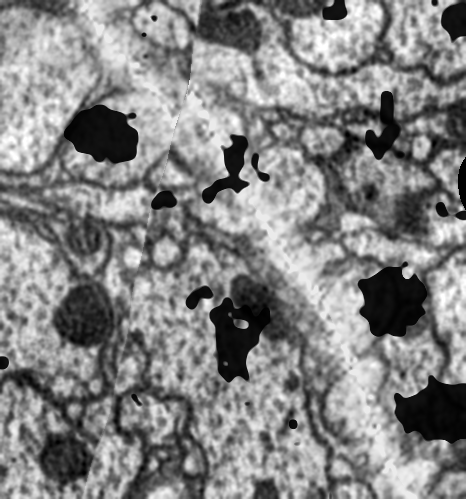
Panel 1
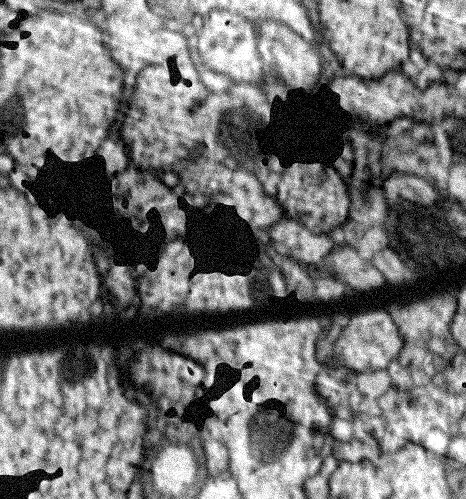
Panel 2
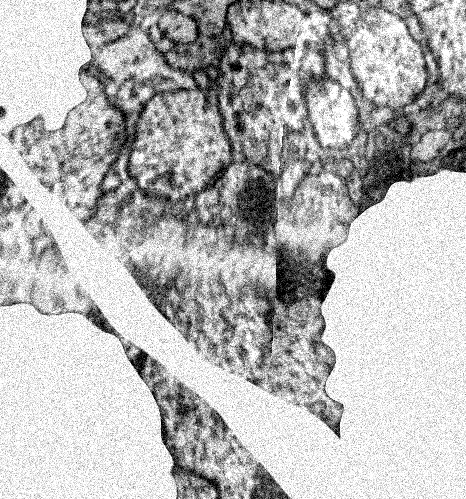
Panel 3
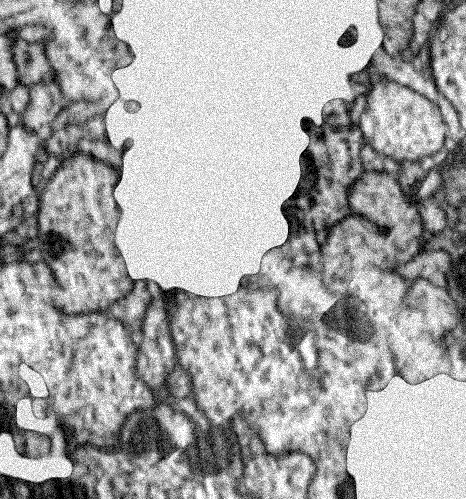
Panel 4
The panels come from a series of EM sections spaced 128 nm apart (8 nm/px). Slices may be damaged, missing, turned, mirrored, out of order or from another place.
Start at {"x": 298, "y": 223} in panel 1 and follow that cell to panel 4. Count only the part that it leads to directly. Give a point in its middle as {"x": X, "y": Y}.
{"x": 357, "y": 260}

